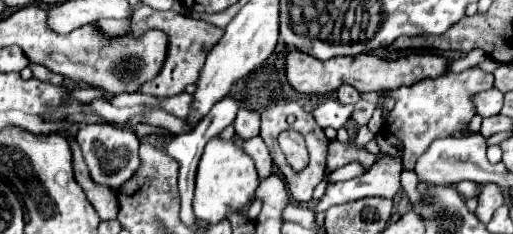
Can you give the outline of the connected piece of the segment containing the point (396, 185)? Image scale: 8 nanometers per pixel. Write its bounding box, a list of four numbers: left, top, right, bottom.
[313,158,401,214]

